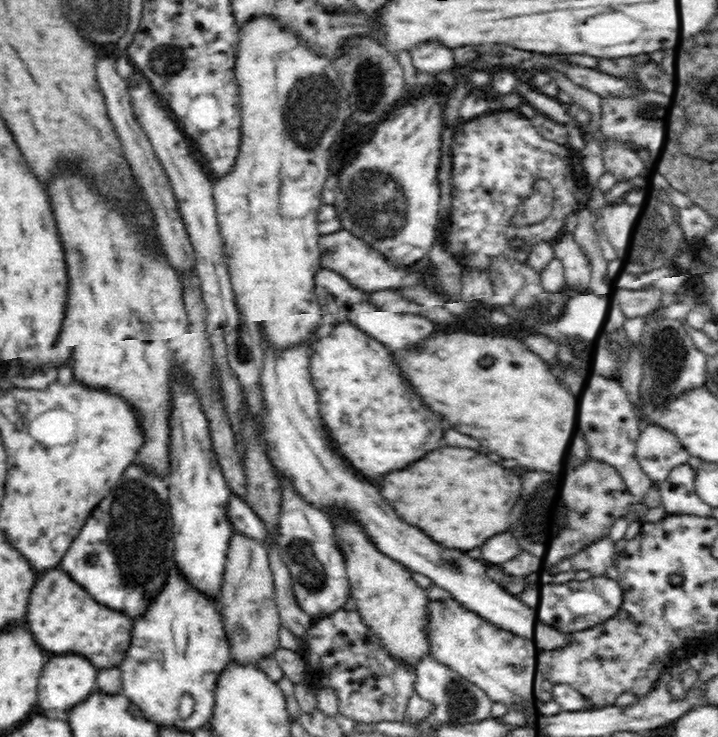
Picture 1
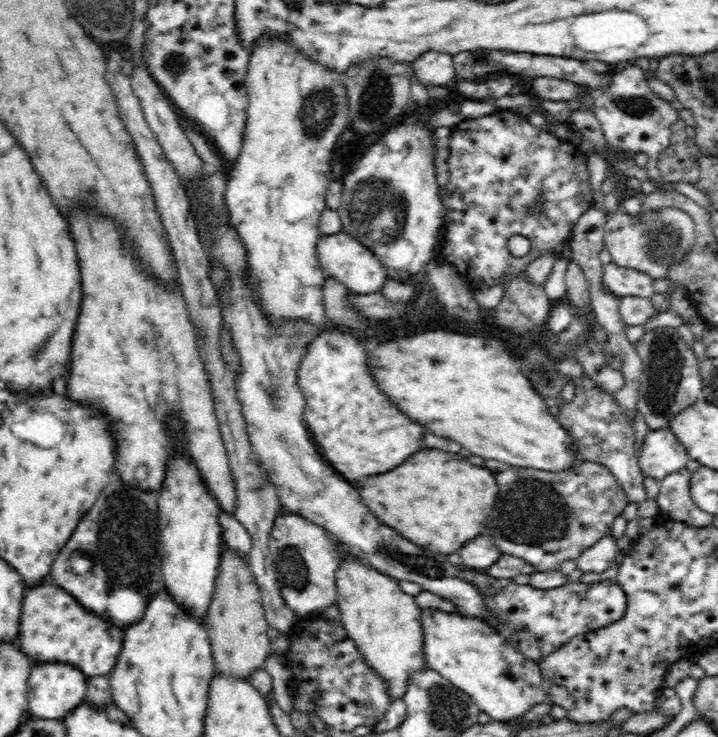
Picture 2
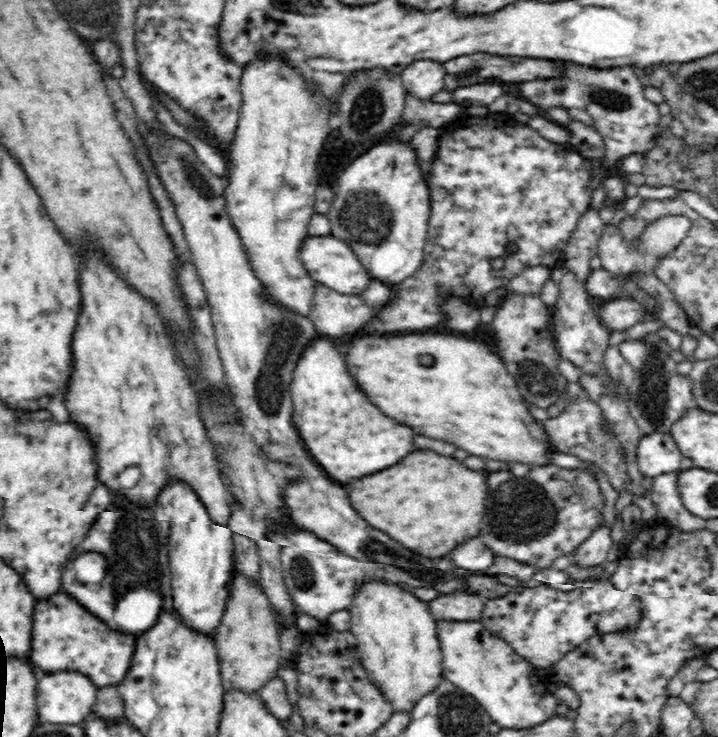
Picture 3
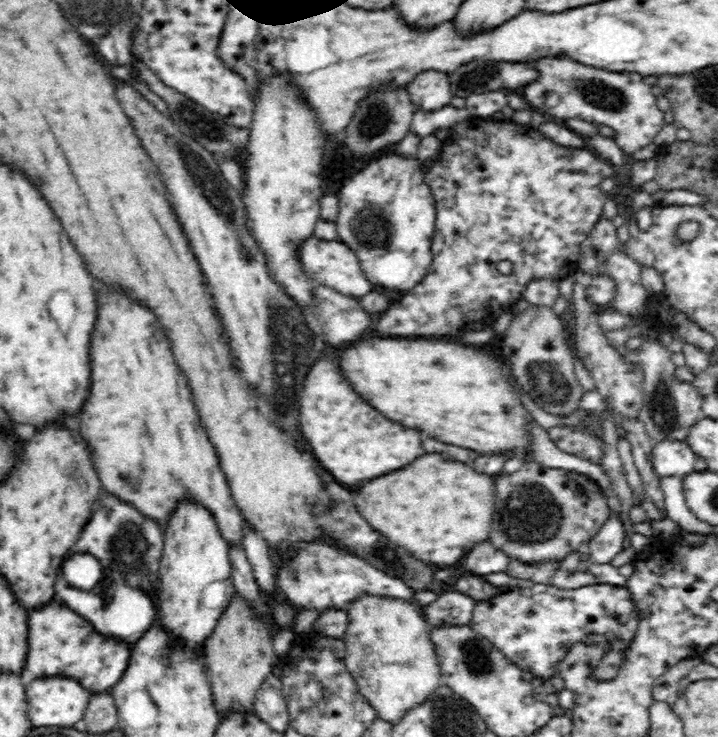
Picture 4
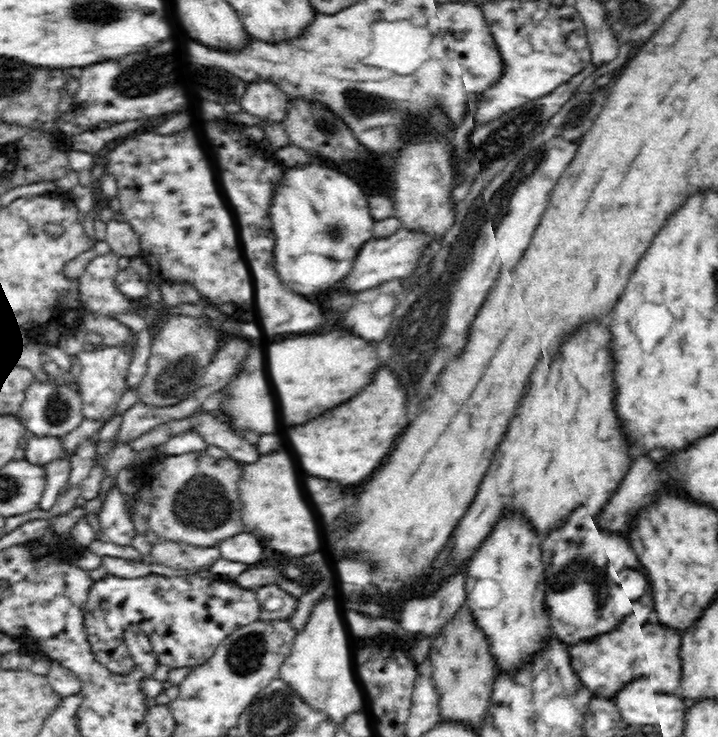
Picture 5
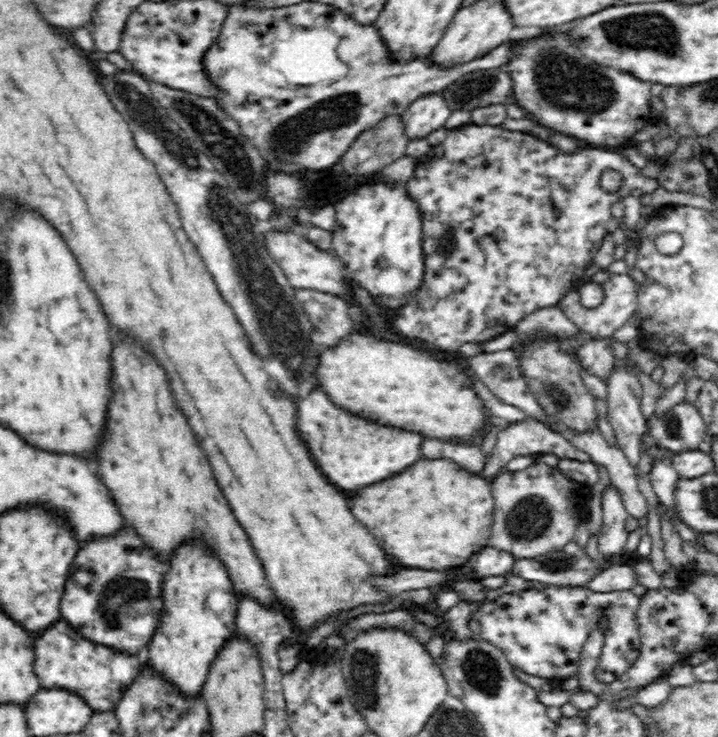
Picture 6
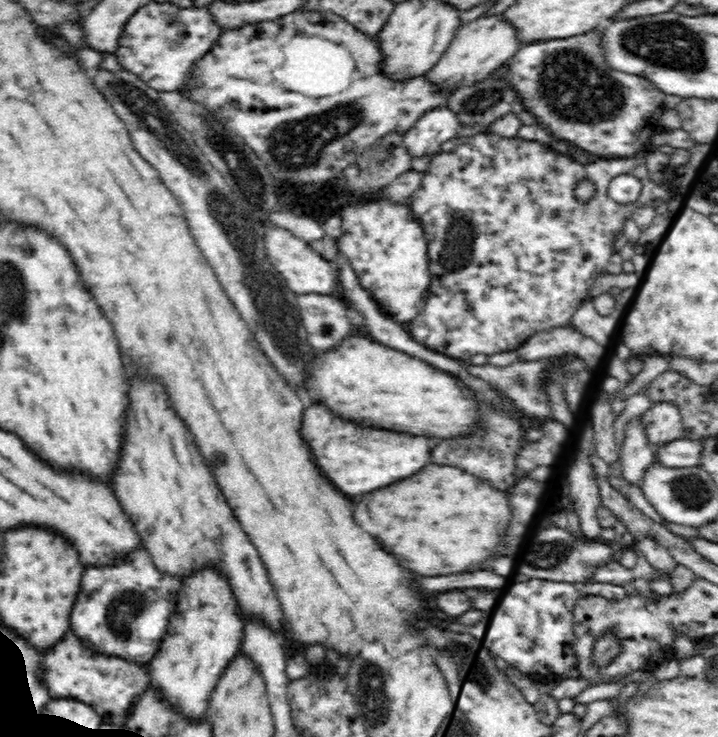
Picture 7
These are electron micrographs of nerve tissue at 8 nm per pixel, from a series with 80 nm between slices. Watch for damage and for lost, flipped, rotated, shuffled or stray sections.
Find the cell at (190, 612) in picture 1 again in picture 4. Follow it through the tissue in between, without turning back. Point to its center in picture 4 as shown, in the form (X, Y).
(165, 705)

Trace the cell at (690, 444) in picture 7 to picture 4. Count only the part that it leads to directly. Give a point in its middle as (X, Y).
(670, 458)

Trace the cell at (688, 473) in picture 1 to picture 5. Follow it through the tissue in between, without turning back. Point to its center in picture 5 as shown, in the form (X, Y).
(56, 473)

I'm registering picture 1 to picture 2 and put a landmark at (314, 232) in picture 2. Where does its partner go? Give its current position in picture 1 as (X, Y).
(310, 234)

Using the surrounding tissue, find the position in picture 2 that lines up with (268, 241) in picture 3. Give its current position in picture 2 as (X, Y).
(277, 242)

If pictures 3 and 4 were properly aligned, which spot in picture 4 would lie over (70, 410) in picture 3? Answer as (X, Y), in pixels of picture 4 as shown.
(79, 411)

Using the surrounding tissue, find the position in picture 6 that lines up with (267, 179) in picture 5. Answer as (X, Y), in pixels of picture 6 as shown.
(430, 182)

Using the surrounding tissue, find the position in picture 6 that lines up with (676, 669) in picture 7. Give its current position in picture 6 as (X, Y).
(688, 675)

